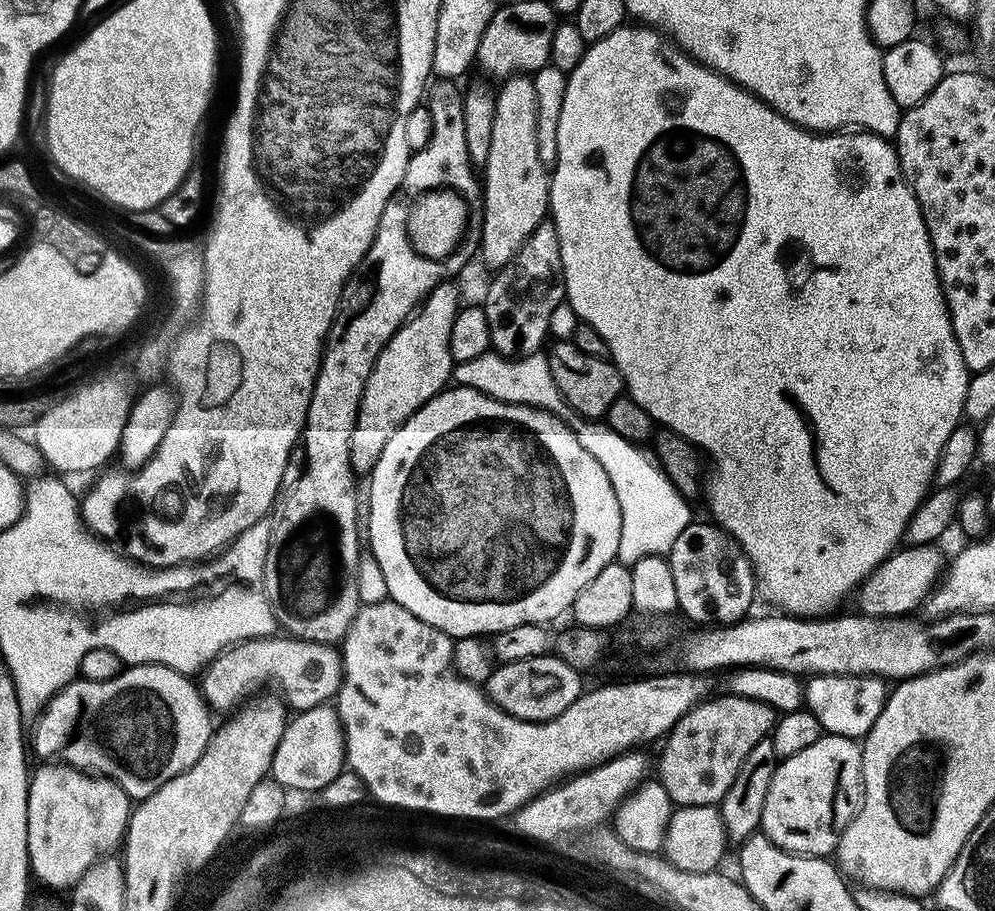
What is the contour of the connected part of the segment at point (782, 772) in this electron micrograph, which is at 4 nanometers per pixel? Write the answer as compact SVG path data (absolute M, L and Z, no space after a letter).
M821 734L812 745L775 765L770 790L760 815L763 835L785 852L816 854L824 839L835 841L862 803L862 747L860 740Z

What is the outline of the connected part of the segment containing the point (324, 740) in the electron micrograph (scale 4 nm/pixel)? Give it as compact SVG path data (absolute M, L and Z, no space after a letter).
M332 706L306 709L293 716L293 720L291 717L287 721L282 738L276 747L276 753L272 759L270 776L271 779L283 785L284 788L295 790L297 793L318 791L328 783L334 782L340 772L345 771L344 725L340 722L340 713Z

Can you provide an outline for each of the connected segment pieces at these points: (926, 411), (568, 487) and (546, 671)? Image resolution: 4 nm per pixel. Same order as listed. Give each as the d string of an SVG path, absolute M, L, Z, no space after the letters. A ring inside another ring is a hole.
M621 26L621 27L618 27L618 28L615 28L615 29L614 29L614 30L613 30L613 31L612 31L612 33L611 33L611 34L610 34L610 35L609 35L609 36L607 36L607 37L606 37L606 38L602 38L602 39L601 39L601 40L598 40L598 41L595 41L595 42L592 42L592 43L589 43L589 44L588 44L588 45L587 45L587 47L585 47L585 49L584 49L584 57L583 57L583 58L582 58L582 59L581 59L581 60L580 60L580 61L579 61L579 62L578 62L578 66L577 66L577 67L576 67L576 69L575 69L575 70L574 70L574 71L573 71L573 72L570 72L570 73L567 73L567 76L566 76L566 79L567 79L567 81L568 81L568 85L567 85L567 86L566 86L566 90L565 90L565 91L564 91L564 97L563 97L563 98L562 98L562 114L561 114L561 115L560 115L560 117L559 117L559 118L558 118L558 154L557 154L557 155L556 155L556 162L555 162L555 165L554 165L554 167L553 167L553 168L552 168L552 169L551 169L551 172L550 172L550 218L551 218L551 220L553 220L553 221L554 221L554 222L555 222L555 223L556 223L556 229L557 229L557 230L558 230L558 238L559 238L559 239L560 239L560 253L561 253L561 254L562 254L562 266L563 266L563 267L564 267L564 291L565 291L565 293L566 293L566 301L567 301L567 302L568 302L568 304L569 304L569 306L571 306L571 307L572 307L572 308L573 308L573 310L575 310L575 311L576 311L576 313L577 313L577 315L578 315L578 316L579 316L579 319L580 319L580 320L581 320L581 321L583 321L583 323L585 323L585 324L589 324L589 325L590 325L590 326L594 326L594 328L595 328L595 329L596 329L596 330L598 330L598 332L599 332L599 333L600 333L600 334L602 334L602 336L603 336L603 337L604 337L604 338L606 338L606 342L607 342L607 343L608 343L608 356L609 356L609 357L610 357L610 359L611 359L611 361L612 361L612 363L613 363L613 364L615 364L615 366L616 366L616 368L617 368L617 370L619 370L619 372L620 372L620 378L621 378L621 381L622 381L622 384L623 384L623 387L624 387L624 388L625 388L625 389L626 389L626 392L627 392L627 395L629 395L629 396L631 396L631 397L632 397L632 400L633 400L633 401L634 401L634 402L638 402L638 406L642 406L642 410L646 410L646 414L650 414L650 415L651 415L651 416L652 416L652 419L653 419L653 421L655 421L655 423L656 423L656 424L657 424L657 425L660 425L660 426L663 426L663 427L666 427L666 428L673 428L673 429L674 429L674 431L676 431L676 433L677 433L677 434L678 434L678 435L680 435L680 436L681 436L681 437L682 437L682 438L686 438L686 439L687 439L687 440L689 440L689 441L690 441L690 443L692 443L692 444L695 444L695 445L696 445L696 447L697 447L697 449L699 449L699 451L700 451L700 452L701 452L701 453L704 453L704 454L706 454L706 456L707 456L707 452L708 452L708 456L709 456L709 458L710 458L710 459L712 459L712 464L713 464L713 466L714 466L714 467L716 467L716 477L714 477L714 478L713 478L713 480L712 480L712 481L710 481L710 482L709 482L709 484L708 484L708 504L709 504L709 506L710 506L710 507L712 507L712 516L711 516L711 519L712 519L712 520L713 520L713 521L715 521L715 523L717 523L717 524L719 524L719 525L720 525L720 527L721 527L721 528L723 528L723 529L724 529L724 531L726 531L726 532L729 532L729 533L730 533L730 534L731 534L731 535L732 535L732 536L733 536L733 538L735 538L735 540L737 540L737 541L738 541L738 542L739 542L739 544L740 544L740 549L742 549L742 551L743 551L743 552L745 552L745 554L747 554L747 556L748 556L748 560L749 560L749 562L750 562L750 563L751 563L751 564L752 564L752 571L753 571L753 572L755 572L755 573L756 573L756 578L757 578L757 581L758 581L758 584L759 584L759 587L760 587L760 588L761 588L761 589L762 589L762 592L763 592L763 595L764 595L764 592L765 592L765 594L766 594L766 595L768 595L768 596L769 596L769 598L770 598L770 599L772 599L772 600L773 600L773 602L774 602L774 603L776 603L776 604L777 604L777 606L778 606L778 607L780 607L780 608L777 608L777 609L779 609L779 611L780 611L780 612L781 612L781 613L784 613L784 614L787 614L787 615L789 615L789 616L794 616L794 617L797 617L797 618L820 618L820 617L823 617L823 616L824 616L824 615L825 615L825 614L828 614L828 613L831 613L831 612L828 612L828 611L830 611L830 610L831 610L831 608L836 608L836 607L838 607L838 606L839 606L839 604L840 604L840 603L842 603L842 602L843 602L843 600L844 600L844 599L846 599L846 598L847 598L847 596L848 596L848 595L849 595L849 596L848 596L848 599L849 599L849 597L851 597L851 596L852 596L852 595L853 595L853 593L855 593L855 592L856 592L856 591L857 591L857 589L859 589L859 587L860 587L860 585L861 585L861 584L863 584L863 583L864 583L864 579L865 579L865 578L866 578L866 577L867 577L867 576L868 576L868 575L869 575L869 574L871 574L871 572L873 572L873 570L875 570L875 568L876 568L876 567L878 567L878 565L879 565L879 564L880 564L880 563L881 563L881 562L882 562L882 561L884 561L884 560L887 560L887 559L888 559L888 557L889 557L889 556L891 556L891 555L892 555L892 553L893 553L893 552L895 552L895 551L897 551L897 548L898 548L898 545L899 545L899 544L900 544L900 543L901 543L901 541L903 541L903 539L904 539L904 531L905 531L905 530L906 530L906 529L908 529L908 519L909 519L909 518L910 518L910 517L911 517L911 516L912 516L912 515L914 515L914 514L915 514L915 512L916 512L916 511L917 511L917 510L918 510L918 506L919 506L919 505L920 505L920 504L921 504L921 502L922 502L922 501L924 501L924 500L925 500L925 498L926 498L926 497L927 497L927 496L928 496L928 495L929 495L929 492L930 492L930 485L931 485L931 484L932 484L932 483L933 483L933 480L934 480L934 477L935 477L935 475L936 475L936 464L937 464L937 462L939 462L939 461L940 461L940 455L941 455L941 454L942 454L942 450L943 450L943 449L944 449L944 447L945 447L945 446L946 446L946 438L950 438L950 434L951 434L951 433L952 433L952 431L953 431L953 430L954 430L954 429L955 429L955 428L958 428L958 427L961 427L961 424L962 424L962 417L963 417L963 416L964 416L964 403L965 403L965 402L966 402L966 390L967 390L967 389L968 389L968 382L969 382L969 379L970 379L970 373L969 373L969 370L968 370L968 367L967 367L967 366L965 366L965 364L964 364L964 359L963 359L963 358L962 358L962 350L961 350L961 349L960 349L960 347L959 347L959 346L958 346L958 342L957 342L957 341L956 341L956 335L954 335L954 334L953 334L953 332L952 332L952 320L951 320L951 318L950 318L950 317L949 317L949 316L948 316L948 303L946 303L946 301L945 301L945 300L944 300L944 287L943 287L943 286L941 286L941 284L940 284L940 272L939 272L939 271L938 271L938 269L937 269L937 268L936 268L936 255L934 255L934 253L933 253L933 252L932 252L932 239L931 239L931 238L930 238L930 234L929 234L929 233L928 233L928 227L927 227L927 226L926 226L926 222L925 222L925 221L924 221L924 215L923 215L923 214L922 214L922 210L921 210L921 209L920 209L920 204L919 204L919 203L918 203L918 201L917 201L917 200L916 200L916 195L914 195L914 194L913 194L913 192L912 192L912 187L911 187L911 186L909 186L909 185L908 185L908 181L907 181L907 180L905 180L905 179L904 179L904 171L903 171L903 170L901 170L901 169L900 169L900 160L899 160L899 159L898 159L898 158L897 158L897 157L896 157L896 150L895 150L895 147L893 147L893 145L892 145L892 144L891 144L891 143L889 143L889 141L888 141L888 144L887 144L887 142L886 142L886 141L884 141L884 140L887 140L887 139L885 139L885 137L884 137L884 136L883 136L883 135L880 135L880 134L877 134L877 133L875 133L875 132L873 132L873 131L871 131L871 130L836 130L836 131L833 131L833 132L832 132L832 133L831 133L831 134L821 134L821 133L819 133L819 132L817 132L817 131L815 131L815 130L809 130L809 129L807 129L807 128L801 128L801 127L800 127L800 125L798 125L798 124L795 124L795 122L794 122L794 121L792 121L792 120L788 120L788 119L786 119L786 118L785 118L785 116L783 116L783 114L782 114L782 113L780 113L780 112L775 112L775 111L774 111L774 110L773 110L773 109L772 109L772 107L770 107L770 105L768 105L768 103L767 103L767 102L766 102L766 101L764 101L764 100L760 100L760 99L759 99L759 98L758 98L758 97L756 97L756 95L754 95L754 94L753 94L753 92L747 92L747 91L746 91L746 90L745 90L745 89L744 89L744 88L741 88L741 87L740 87L740 85L738 85L738 84L735 84L735 83L734 83L734 82L733 82L733 80L730 80L730 79L728 79L728 77L727 77L727 76L722 76L722 75L720 75L720 73L719 73L719 72L715 72L715 71L714 71L714 70L713 70L713 69L712 69L712 68L708 68L708 67L706 67L706 65L704 65L704 64L701 64L701 63L700 63L700 61L699 61L699 60L693 60L693 59L692 59L692 57L691 57L691 56L689 56L689 55L688 55L688 53L687 53L687 52L685 52L685 51L683 51L683 50L681 50L681 49L680 49L680 48L679 48L679 47L677 47L677 45L676 45L676 44L675 44L675 43L673 43L673 41L672 41L672 40L671 40L671 39L668 39L668 38L665 38L665 37L664 37L664 36L663 36L663 35L661 35L661 33L660 33L660 32L659 32L659 31L657 31L657 29L655 29L655 28L653 28L653 27L651 27L651 26L636 26L636 27L640 27L640 28L628 28L628 27L629 27L629 26Z
M453 387L439 396L425 402L406 423L386 442L386 450L375 467L370 479L372 489L368 492L368 508L372 513L366 520L366 544L371 555L377 560L386 580L388 595L400 603L410 614L422 618L430 626L442 630L447 636L463 638L487 637L510 630L523 624L555 622L560 615L567 613L578 598L578 594L603 568L616 560L618 542L622 534L622 510L618 506L618 494L602 468L602 462L578 442L572 431L557 416L551 416L541 408L531 408L525 404L507 404L489 396L483 396L472 388Z
M532 654L528 660L500 664L486 685L486 695L502 711L519 720L552 720L570 706L582 691L577 669L556 654Z

